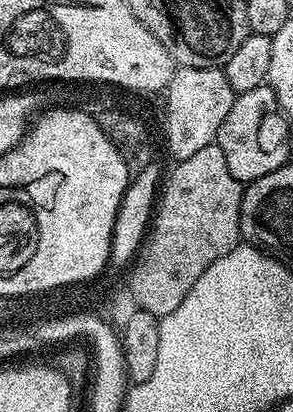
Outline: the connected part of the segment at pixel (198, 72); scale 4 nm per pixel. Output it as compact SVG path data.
M192 66L176 69L165 91L166 117L163 120L165 150L167 148L172 154L172 159L194 156L200 148L212 145L218 139L221 124L225 124L225 116L229 116L229 108L233 108L236 97L222 69Z

